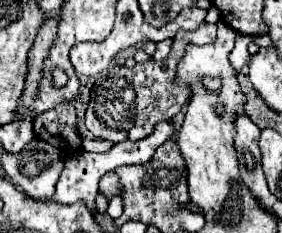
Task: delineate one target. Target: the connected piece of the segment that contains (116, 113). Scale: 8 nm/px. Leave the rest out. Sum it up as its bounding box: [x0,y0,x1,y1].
[86,24,216,142]

